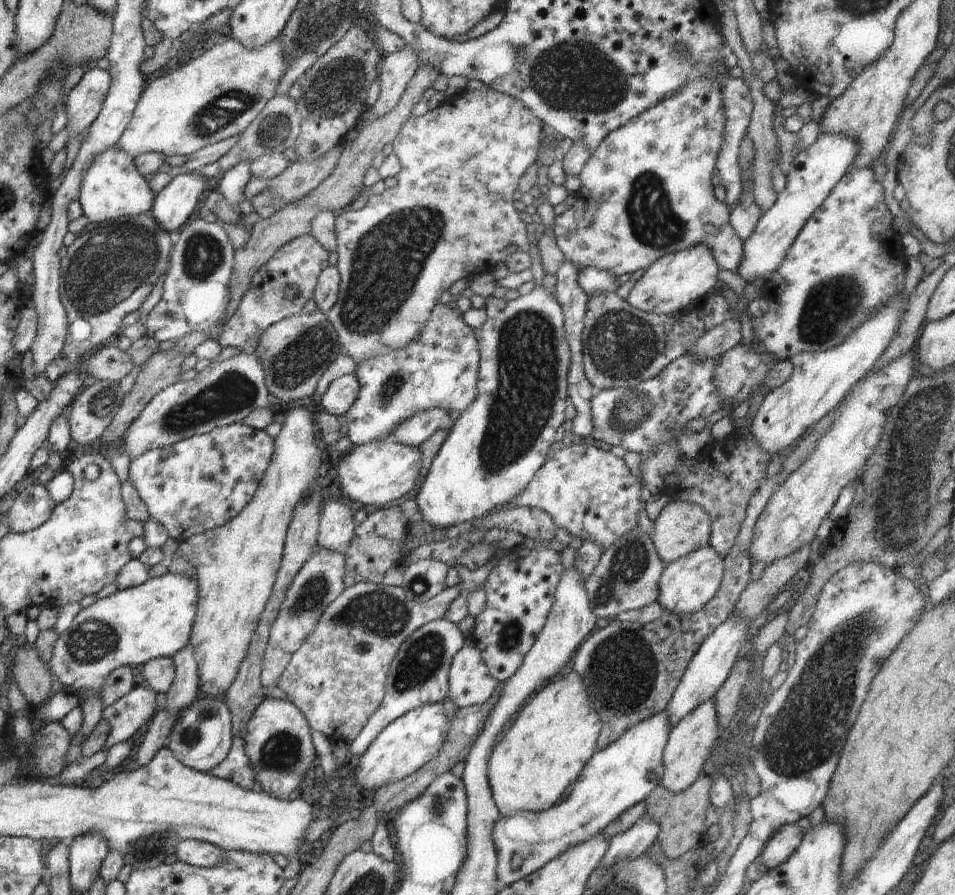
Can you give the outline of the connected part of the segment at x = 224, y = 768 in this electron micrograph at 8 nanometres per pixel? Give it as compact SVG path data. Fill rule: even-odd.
M238 736L231 742L231 749L228 756L218 766L215 766L210 773L221 779L234 782L246 790L262 791L261 786L256 782L256 774L246 756L244 745L246 742L242 736Z

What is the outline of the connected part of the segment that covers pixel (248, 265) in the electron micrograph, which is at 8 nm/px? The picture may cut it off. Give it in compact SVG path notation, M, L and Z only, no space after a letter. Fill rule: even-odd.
M431 66L420 67L416 74L410 79L406 86L402 98L390 113L369 122L366 116L363 118L364 126L360 134L351 142L351 146L343 147L343 151L338 159L336 168L329 174L326 180L323 180L310 194L304 198L286 203L278 212L275 212L270 218L259 218L253 227L252 234L244 246L235 250L233 259L233 277L229 282L230 298L225 310L224 321L227 321L238 308L239 302L242 300L244 293L250 286L254 274L265 265L272 255L286 243L298 237L303 237L311 232L311 222L314 217L322 211L340 212L344 210L348 204L352 204L357 197L363 193L363 176L371 167L374 156L380 152L384 146L390 144L402 128L402 125L412 116L414 107L424 90L432 87L432 82L436 80L439 72Z

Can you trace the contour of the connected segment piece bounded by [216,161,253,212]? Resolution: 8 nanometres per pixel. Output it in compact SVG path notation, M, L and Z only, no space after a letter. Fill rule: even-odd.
M248 161L239 162L220 176L216 190L222 193L224 198L227 198L233 209L240 212L238 204L246 199L245 186L252 176L251 163Z

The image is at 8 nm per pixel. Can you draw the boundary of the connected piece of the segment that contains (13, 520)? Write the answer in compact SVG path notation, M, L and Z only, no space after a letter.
M38 484L28 486L7 511L11 531L29 533L42 526L53 515L56 503L50 498L46 487Z

